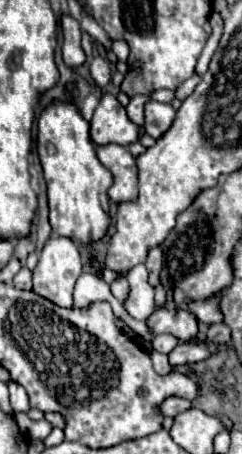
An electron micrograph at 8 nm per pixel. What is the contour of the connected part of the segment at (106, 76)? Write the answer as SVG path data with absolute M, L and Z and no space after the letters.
M102 56L92 58L92 62L90 62L90 74L92 74L94 82L100 88L106 86L110 82L110 62L106 58L102 58Z

